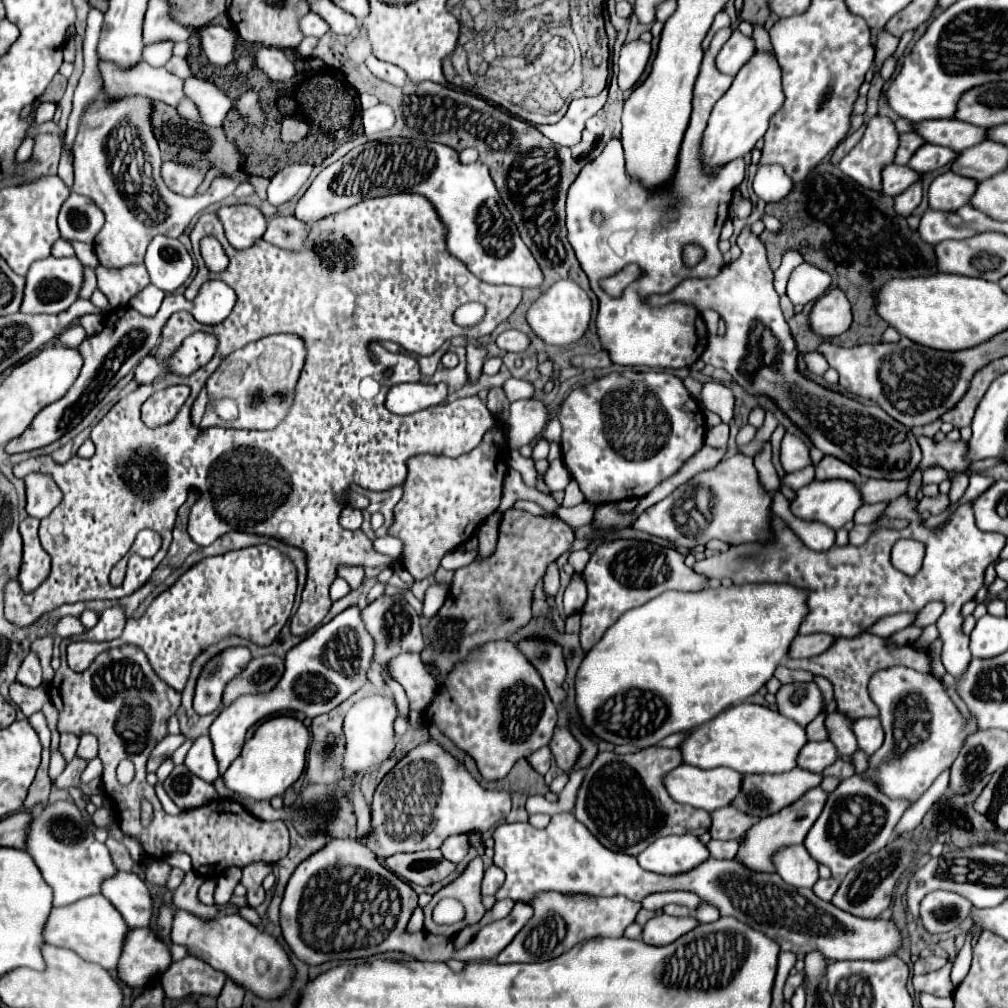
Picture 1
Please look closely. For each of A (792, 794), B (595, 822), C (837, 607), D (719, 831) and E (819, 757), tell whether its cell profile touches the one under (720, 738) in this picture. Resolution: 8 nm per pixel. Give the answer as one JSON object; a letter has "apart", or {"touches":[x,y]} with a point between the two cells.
{"A":{"touches":[770,773]},"B":{"touches":[681,754]},"C":"apart","D":"apart","E":{"touches":[799,752]}}

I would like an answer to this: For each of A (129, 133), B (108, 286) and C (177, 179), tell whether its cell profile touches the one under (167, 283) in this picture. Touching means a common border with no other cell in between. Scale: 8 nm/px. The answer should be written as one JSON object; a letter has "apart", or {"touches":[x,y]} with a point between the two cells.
{"A":{"touches":[151,241]},"B":{"touches":[147,273]},"C":"apart"}

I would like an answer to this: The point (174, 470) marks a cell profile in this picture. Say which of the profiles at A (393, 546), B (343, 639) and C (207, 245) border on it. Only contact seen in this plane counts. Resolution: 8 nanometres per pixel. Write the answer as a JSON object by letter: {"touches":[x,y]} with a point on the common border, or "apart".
{"A":{"touches":[383,553]},"B":{"touches":[312,630]},"C":{"touches":[223,250]}}

